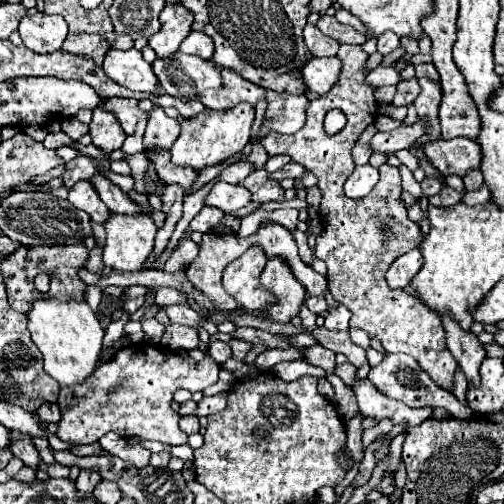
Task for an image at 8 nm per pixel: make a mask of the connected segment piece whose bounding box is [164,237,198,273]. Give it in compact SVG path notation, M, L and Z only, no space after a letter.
M186 237L186 239L180 239L180 243L176 245L176 249L172 251L170 259L166 261L164 265L164 271L166 273L174 273L174 271L184 271L190 263L190 259L194 259L198 255L198 245Z

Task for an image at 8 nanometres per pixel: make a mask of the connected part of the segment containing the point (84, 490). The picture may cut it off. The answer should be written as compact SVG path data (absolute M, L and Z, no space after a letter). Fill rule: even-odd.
M80 471L78 479L76 479L76 487L80 491L80 495L92 495L94 487L102 481L102 477L98 477L98 473L94 471Z

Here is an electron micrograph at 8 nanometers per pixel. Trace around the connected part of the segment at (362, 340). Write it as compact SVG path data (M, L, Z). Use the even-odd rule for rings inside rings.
M350 327L350 337L352 337L352 341L354 341L358 347L362 347L362 349L368 349L368 347L370 347L370 337L368 337L366 331L356 329L356 327Z

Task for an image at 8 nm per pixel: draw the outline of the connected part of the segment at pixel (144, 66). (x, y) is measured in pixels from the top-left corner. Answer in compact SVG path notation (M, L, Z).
M110 49L106 53L106 59L104 59L104 73L132 89L132 91L146 91L146 93L154 93L156 91L156 85L158 85L158 79L150 67L150 63L146 63L142 59L142 53L138 49L126 49L126 51L118 51L118 49Z

